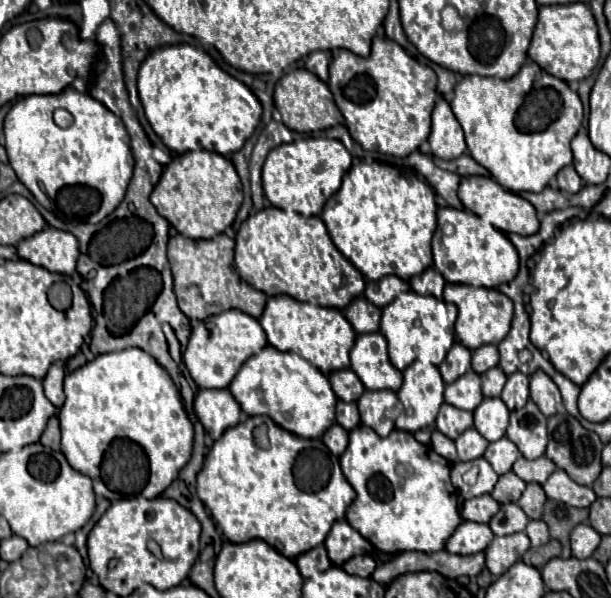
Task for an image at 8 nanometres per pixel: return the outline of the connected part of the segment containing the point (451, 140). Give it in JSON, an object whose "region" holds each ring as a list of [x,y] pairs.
{"region":[[[439,98],[433,108],[433,126],[429,134],[429,144],[431,144],[431,154],[445,160],[457,158],[467,150],[461,124],[457,122],[445,98]]]}

